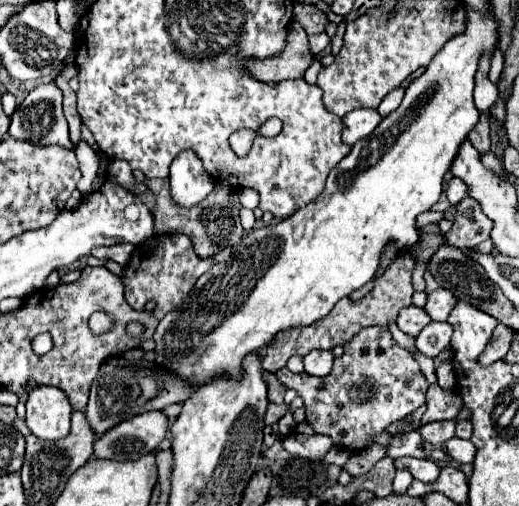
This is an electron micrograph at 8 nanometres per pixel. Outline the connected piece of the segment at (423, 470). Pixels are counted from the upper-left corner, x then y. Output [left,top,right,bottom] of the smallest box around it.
[395,457,439,483]

